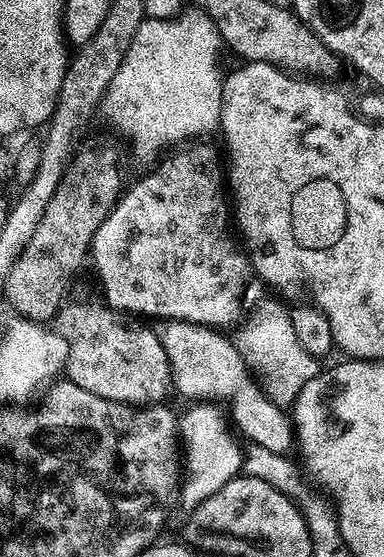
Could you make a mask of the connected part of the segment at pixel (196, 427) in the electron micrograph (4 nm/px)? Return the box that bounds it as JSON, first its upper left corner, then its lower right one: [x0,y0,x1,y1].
[179,402,243,505]

